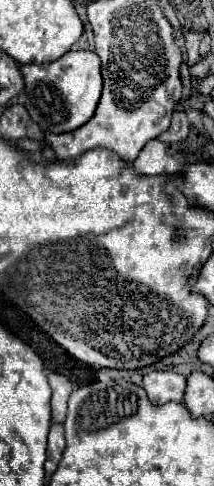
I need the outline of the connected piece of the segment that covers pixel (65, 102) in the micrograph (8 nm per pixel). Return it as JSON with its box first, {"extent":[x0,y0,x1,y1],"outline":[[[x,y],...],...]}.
{"extent":[21,50,103,134],"outline":[[[71,50],[49,64],[21,66],[21,72],[25,76],[25,108],[29,110],[31,118],[41,126],[41,130],[49,130],[53,134],[71,132],[83,126],[93,116],[103,88],[101,60],[95,52]]]}

